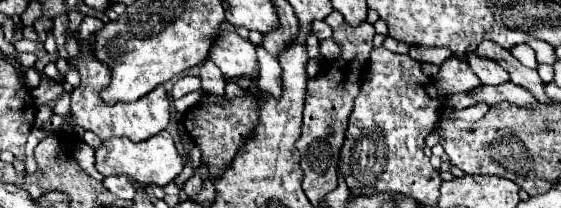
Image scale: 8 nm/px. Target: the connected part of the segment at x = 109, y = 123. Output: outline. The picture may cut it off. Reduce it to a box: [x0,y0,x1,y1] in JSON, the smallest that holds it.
[71,47,169,143]

